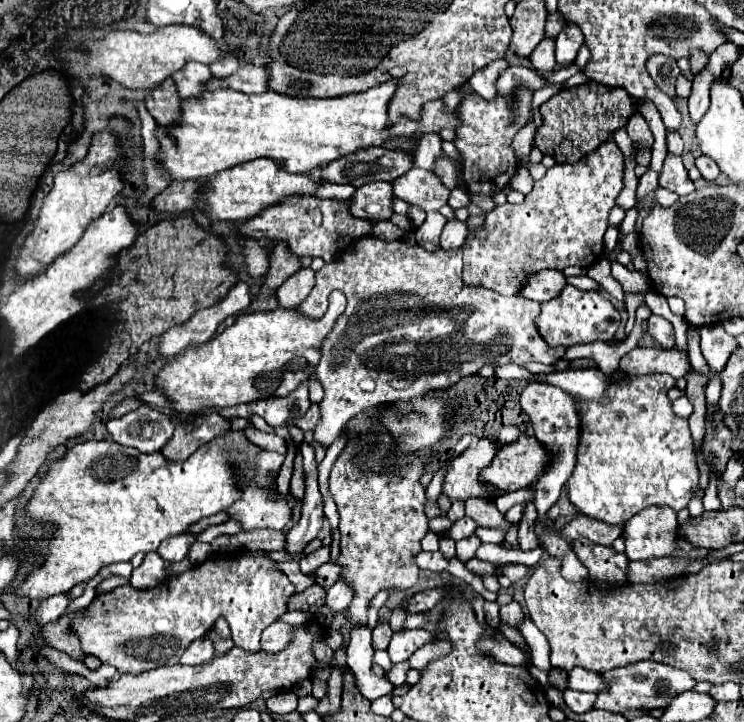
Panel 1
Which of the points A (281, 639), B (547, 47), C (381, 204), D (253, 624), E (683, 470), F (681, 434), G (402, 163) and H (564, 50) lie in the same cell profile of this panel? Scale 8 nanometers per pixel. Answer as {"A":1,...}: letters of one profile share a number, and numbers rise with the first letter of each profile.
{"A":1,"B":2,"C":3,"D":4,"E":5,"F":5,"G":6,"H":7}

